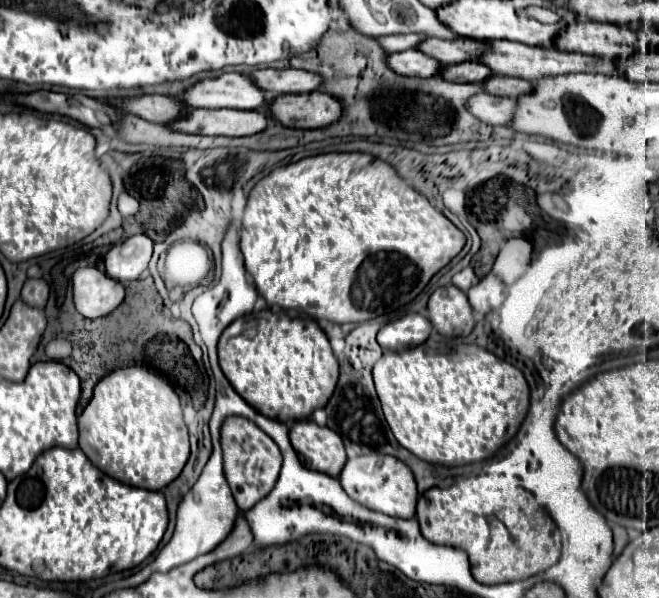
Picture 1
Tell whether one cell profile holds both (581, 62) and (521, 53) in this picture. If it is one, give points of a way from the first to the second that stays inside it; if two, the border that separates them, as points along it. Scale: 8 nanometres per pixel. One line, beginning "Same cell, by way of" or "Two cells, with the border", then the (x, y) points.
Same cell, by way of (557, 70), (525, 64)

